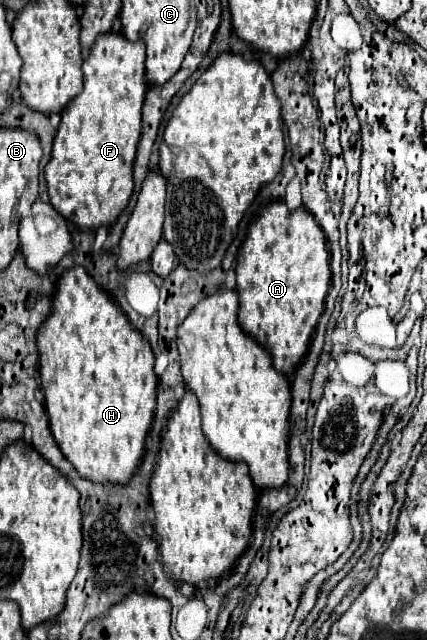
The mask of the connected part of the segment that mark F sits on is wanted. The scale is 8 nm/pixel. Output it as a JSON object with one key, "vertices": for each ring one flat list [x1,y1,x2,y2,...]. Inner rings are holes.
{"vertices":[[120,33,100,35,82,65,82,93,62,111,44,179,50,205,76,227,110,227,134,193,134,161,142,133,142,103,148,91,144,51,142,41,126,41],[96,111,102,111,100,127,96,125]]}

